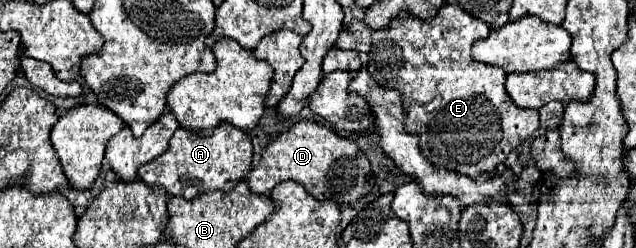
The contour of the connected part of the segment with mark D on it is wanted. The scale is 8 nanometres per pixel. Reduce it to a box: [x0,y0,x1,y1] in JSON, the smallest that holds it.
[248,120,374,204]

